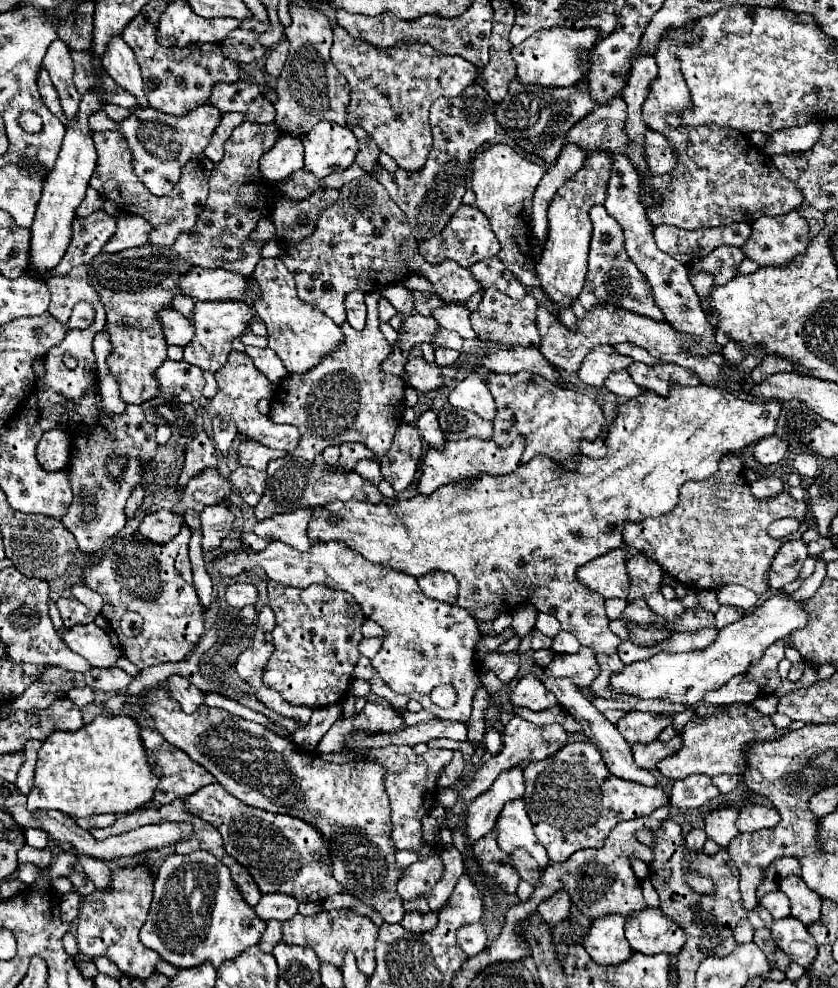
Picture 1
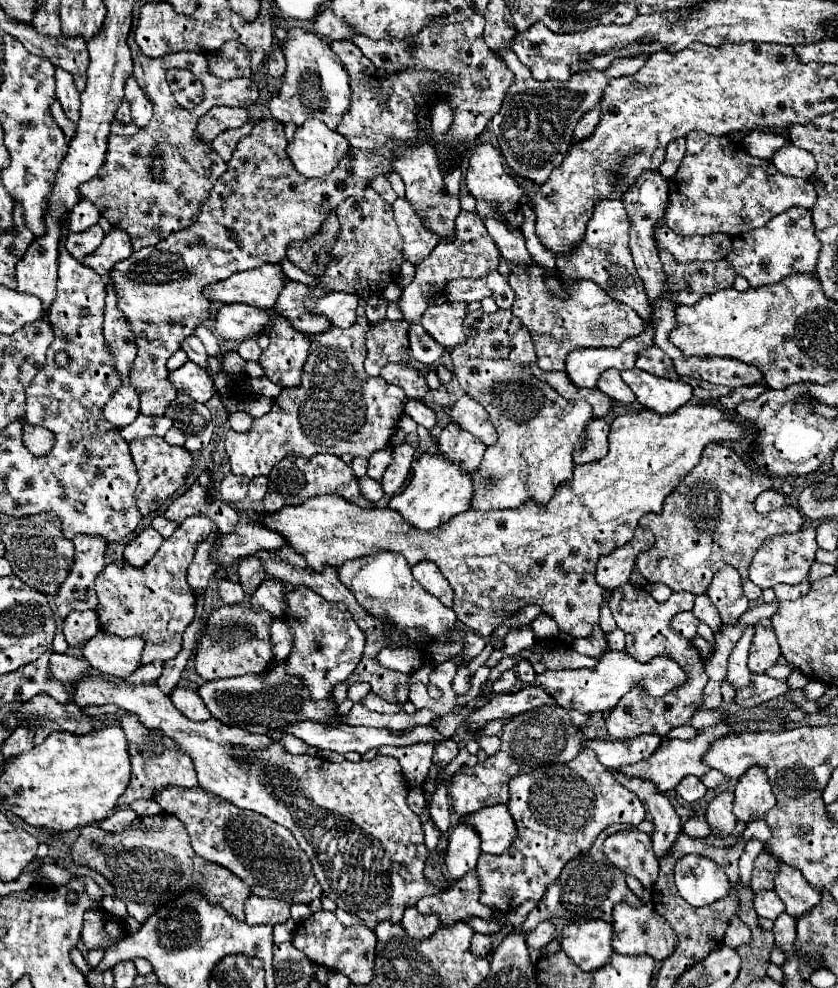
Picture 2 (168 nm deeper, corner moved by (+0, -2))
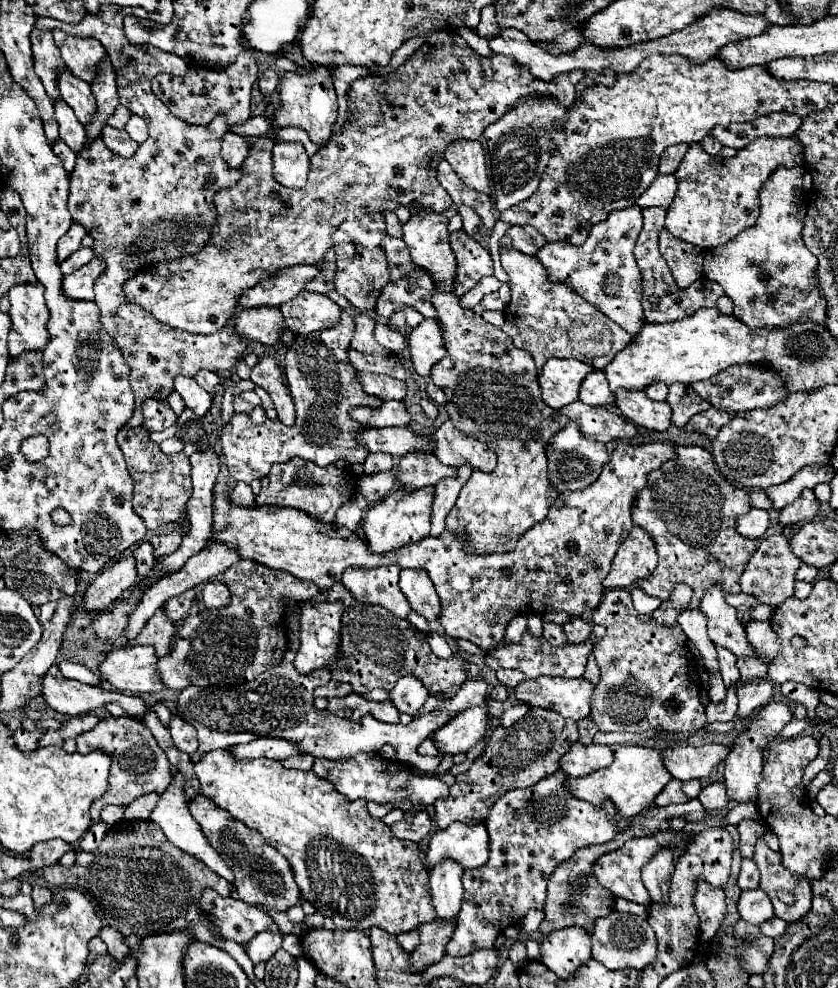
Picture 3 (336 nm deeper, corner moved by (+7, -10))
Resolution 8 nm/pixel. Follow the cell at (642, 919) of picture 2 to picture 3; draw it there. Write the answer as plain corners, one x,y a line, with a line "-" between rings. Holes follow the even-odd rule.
613,910
609,916
597,918
591,938
593,938
593,958
599,960
609,970
621,970
621,968
643,970
657,958
655,932
645,918
635,914

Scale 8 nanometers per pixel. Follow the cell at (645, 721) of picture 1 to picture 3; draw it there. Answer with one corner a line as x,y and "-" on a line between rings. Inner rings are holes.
675,586
669,602
663,602
651,614
639,614
633,608
631,592
625,588
607,590
593,612
595,624
605,624
607,636
597,640
595,656
601,668
601,680
595,686
591,702
591,720
601,732
659,732
693,734
705,724
705,706
699,700
699,664
687,646
677,616
691,598
689,586

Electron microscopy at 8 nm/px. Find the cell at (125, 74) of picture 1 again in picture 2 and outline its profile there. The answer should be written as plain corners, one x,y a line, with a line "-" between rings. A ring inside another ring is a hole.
128,78
126,88
124,88
124,98
128,100
130,110
132,110
132,122
140,128
148,126
148,122
152,118
152,104
134,78

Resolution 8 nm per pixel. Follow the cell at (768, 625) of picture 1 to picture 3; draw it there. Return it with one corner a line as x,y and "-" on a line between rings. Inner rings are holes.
539,676
535,680
523,680
515,688
515,698
531,706
555,710
563,718
579,722
591,714
593,690
595,684
591,684
587,678
569,680

